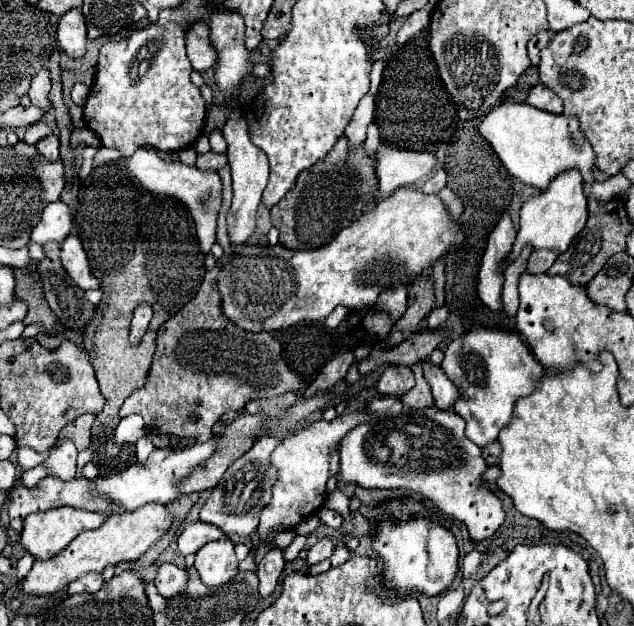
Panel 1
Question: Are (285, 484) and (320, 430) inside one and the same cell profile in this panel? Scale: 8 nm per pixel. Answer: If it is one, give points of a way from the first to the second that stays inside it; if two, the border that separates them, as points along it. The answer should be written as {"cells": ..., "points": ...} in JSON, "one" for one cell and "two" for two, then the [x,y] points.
{"cells":"one","points":[[285,479]]}

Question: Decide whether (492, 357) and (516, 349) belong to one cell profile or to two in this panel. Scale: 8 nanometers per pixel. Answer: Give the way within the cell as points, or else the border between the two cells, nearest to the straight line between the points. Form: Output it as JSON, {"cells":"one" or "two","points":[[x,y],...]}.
{"cells":"one","points":[[501,349]]}

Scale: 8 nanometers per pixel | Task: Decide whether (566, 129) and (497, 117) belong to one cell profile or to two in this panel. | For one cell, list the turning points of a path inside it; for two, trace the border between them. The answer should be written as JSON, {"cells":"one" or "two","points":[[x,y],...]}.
{"cells":"one","points":[[561,132]]}

